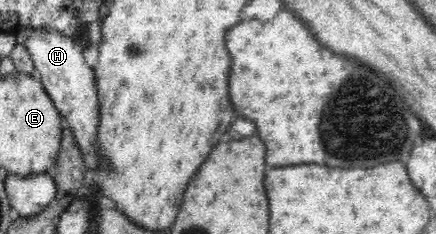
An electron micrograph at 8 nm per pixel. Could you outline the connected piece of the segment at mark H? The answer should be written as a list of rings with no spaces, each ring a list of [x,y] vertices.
[[[30,28],[17,34],[16,42],[24,45],[30,59],[34,63],[34,70],[43,88],[51,98],[63,122],[72,128],[73,136],[78,140],[77,146],[84,154],[96,154],[96,126],[99,124],[100,107],[99,96],[94,83],[94,71],[84,61],[84,50],[73,37],[62,35],[48,29]]]

